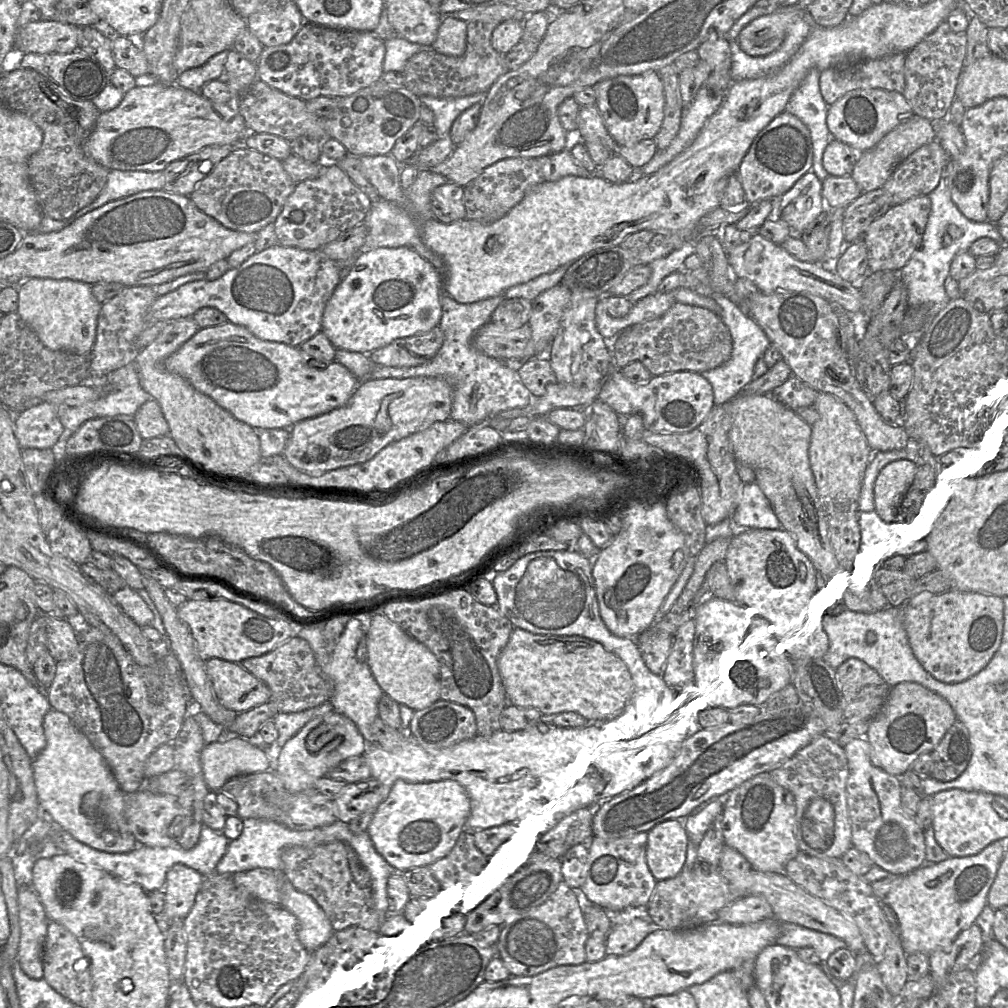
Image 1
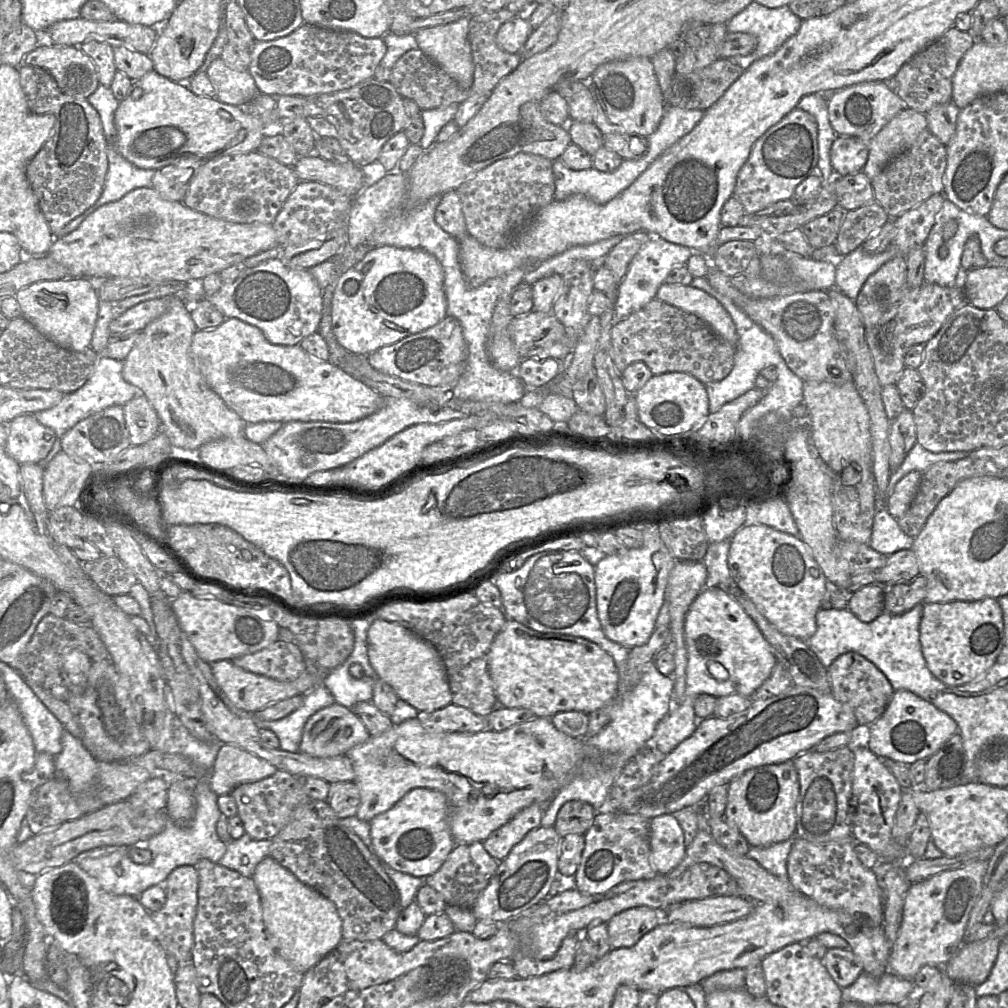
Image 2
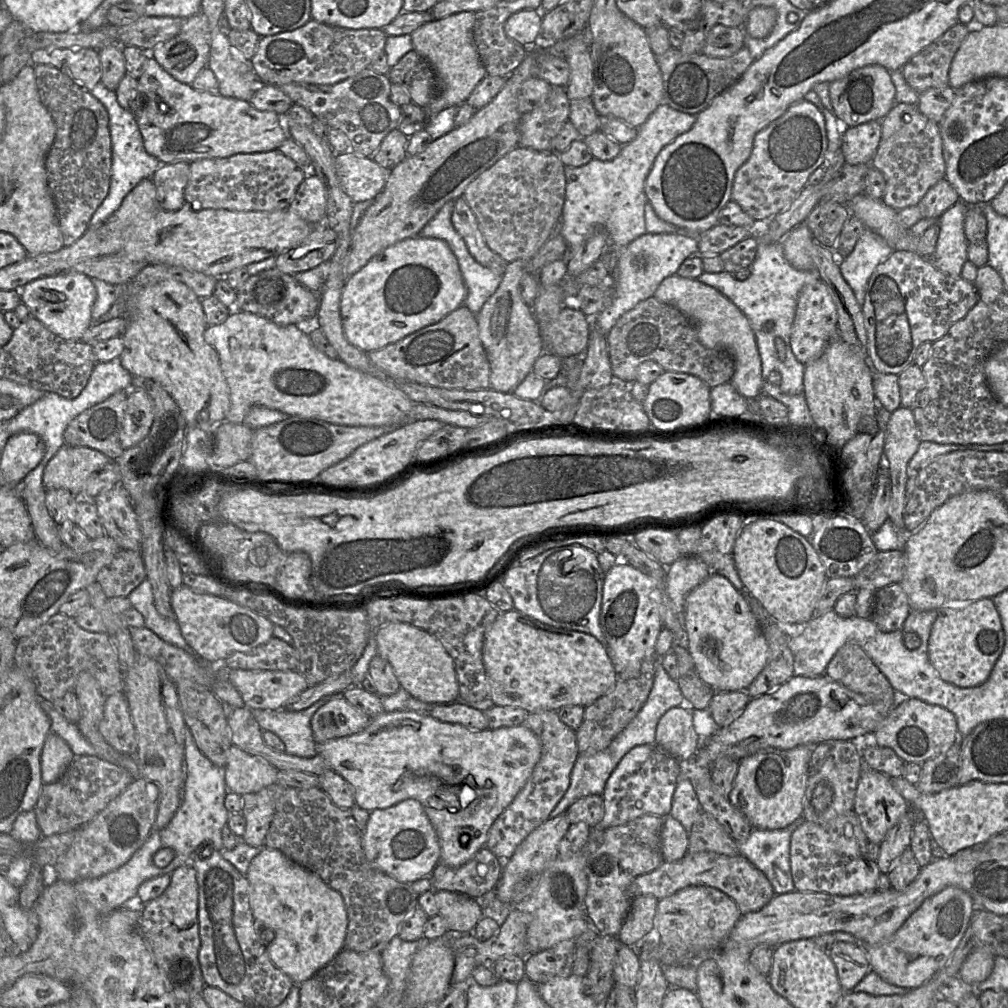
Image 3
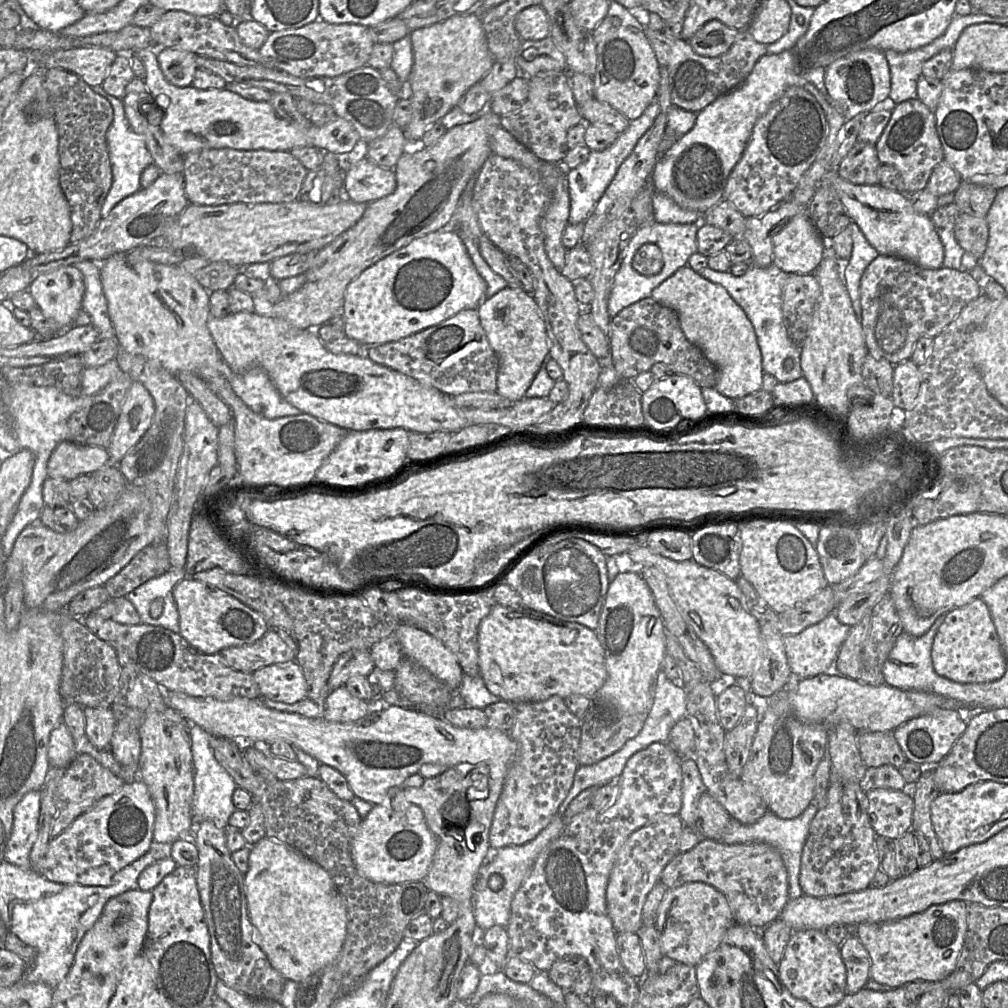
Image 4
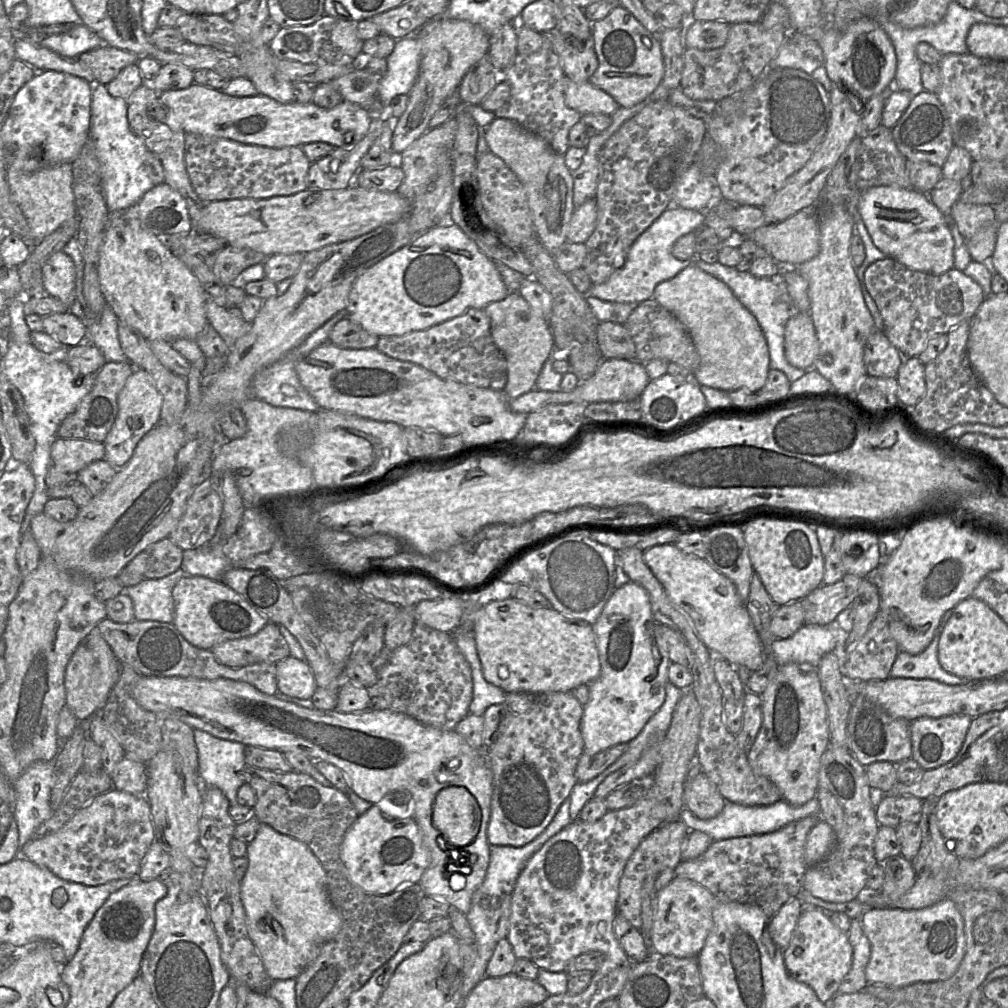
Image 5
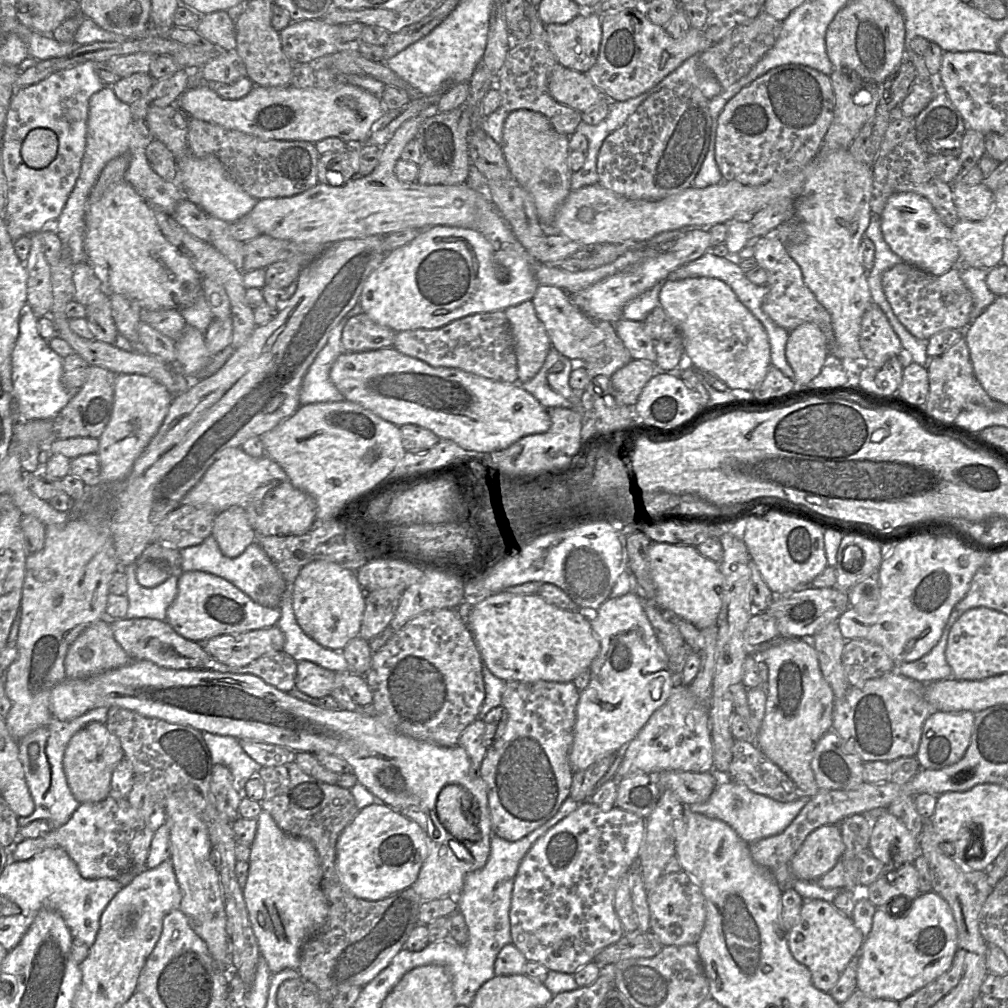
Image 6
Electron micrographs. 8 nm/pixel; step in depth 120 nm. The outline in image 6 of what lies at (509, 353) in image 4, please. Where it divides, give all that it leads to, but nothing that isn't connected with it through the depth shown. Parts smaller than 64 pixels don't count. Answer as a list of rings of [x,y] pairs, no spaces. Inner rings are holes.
[[[531,301],[509,307],[504,313],[511,326],[518,384],[524,384],[533,379],[542,368],[552,345]]]

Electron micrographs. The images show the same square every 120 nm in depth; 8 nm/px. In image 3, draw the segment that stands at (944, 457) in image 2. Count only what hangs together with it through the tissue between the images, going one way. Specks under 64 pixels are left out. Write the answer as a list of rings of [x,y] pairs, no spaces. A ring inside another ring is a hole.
[[[921,441],[916,453],[911,458],[908,468],[909,475],[917,474],[935,458],[954,451],[976,450],[976,451],[1001,451],[1001,444],[981,445],[981,444],[939,444],[930,441]]]

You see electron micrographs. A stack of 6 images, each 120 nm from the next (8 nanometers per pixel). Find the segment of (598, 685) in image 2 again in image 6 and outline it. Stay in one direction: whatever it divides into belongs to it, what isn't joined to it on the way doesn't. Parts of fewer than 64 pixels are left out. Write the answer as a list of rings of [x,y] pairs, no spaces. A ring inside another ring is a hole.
[[[506,591],[494,593],[482,601],[478,602],[471,609],[468,616],[468,626],[472,632],[475,644],[480,652],[482,664],[485,664],[493,675],[507,681],[536,682],[539,680],[549,682],[573,682],[573,680],[583,671],[589,670],[589,667],[595,657],[599,654],[600,644],[597,636],[594,634],[590,619],[584,611],[567,611],[558,608],[555,605],[547,603],[542,597],[536,594],[512,594]]]

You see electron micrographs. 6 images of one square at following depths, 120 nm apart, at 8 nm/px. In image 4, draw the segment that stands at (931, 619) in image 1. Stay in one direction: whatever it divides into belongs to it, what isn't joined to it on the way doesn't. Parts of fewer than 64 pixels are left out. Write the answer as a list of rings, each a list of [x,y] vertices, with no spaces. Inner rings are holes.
[[[981,597],[946,613],[934,637],[931,658],[938,675],[958,683],[987,683],[1005,674],[1006,659],[997,630]]]

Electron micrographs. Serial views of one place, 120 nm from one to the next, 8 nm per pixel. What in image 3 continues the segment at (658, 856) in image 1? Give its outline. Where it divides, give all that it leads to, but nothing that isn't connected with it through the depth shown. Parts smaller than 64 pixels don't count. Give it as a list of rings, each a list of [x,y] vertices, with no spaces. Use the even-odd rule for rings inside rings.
[[[672,816],[663,820],[661,850],[666,862],[676,862],[688,854],[689,834],[683,825]]]

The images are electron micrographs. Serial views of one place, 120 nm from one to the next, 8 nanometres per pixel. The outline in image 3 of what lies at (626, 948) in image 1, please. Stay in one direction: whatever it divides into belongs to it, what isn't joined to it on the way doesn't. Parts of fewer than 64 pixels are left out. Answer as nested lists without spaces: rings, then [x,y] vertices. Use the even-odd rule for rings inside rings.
[[[650,895],[633,898],[630,910],[617,935],[622,945],[638,949],[640,943],[651,938],[655,929],[658,902],[658,899]]]

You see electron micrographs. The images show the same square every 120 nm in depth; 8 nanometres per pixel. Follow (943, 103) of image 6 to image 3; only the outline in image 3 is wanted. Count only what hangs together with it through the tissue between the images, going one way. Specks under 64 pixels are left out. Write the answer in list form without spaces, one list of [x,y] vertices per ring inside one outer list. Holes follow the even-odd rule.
[[[918,111],[895,134],[881,139],[871,167],[879,170],[885,178],[881,200],[886,205],[897,211],[917,205],[932,186],[945,178],[943,143],[938,123]]]

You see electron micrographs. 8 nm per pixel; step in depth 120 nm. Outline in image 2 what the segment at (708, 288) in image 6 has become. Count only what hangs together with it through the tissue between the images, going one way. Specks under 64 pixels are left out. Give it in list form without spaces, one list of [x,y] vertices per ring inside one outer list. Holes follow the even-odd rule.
[[[664,282],[659,287],[656,298],[698,316],[727,342],[733,346],[737,344],[738,335],[731,316],[722,304],[707,292],[691,285]]]

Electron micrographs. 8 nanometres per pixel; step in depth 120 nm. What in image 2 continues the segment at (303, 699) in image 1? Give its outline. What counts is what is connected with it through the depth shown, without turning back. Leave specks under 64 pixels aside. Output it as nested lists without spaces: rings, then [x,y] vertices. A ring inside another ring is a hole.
[[[283,640],[231,661],[246,671],[279,681],[295,680],[306,668],[306,658],[300,648],[295,643]]]

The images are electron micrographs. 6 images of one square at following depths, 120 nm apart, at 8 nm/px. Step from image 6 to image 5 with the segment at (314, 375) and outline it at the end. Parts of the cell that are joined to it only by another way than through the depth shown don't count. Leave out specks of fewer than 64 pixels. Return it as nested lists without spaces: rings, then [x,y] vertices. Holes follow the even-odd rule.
[[[345,311],[334,315],[323,326],[309,335],[298,347],[288,352],[283,358],[272,365],[260,370],[253,378],[250,393],[253,398],[262,400],[271,406],[281,408],[291,408],[295,410],[316,412],[320,409],[316,401],[311,397],[307,390],[301,385],[296,373],[296,363],[306,357],[312,350],[320,345],[329,342],[329,334],[335,324],[347,317]]]

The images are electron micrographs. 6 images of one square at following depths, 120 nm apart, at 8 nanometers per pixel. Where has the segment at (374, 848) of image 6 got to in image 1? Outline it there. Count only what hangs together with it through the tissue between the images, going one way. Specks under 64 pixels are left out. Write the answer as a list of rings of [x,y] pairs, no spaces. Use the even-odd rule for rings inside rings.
[[[399,779],[393,784],[387,799],[377,808],[367,832],[377,852],[403,875],[416,868],[429,867],[446,857],[460,837],[469,832],[470,814],[470,798],[466,790],[456,781],[410,783]]]

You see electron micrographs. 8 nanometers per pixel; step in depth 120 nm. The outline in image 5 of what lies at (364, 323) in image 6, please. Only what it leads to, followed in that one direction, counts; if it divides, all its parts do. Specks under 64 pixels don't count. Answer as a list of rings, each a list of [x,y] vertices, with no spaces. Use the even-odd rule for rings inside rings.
[[[348,318],[341,319],[329,334],[329,342],[339,348],[370,349],[375,348],[379,336],[364,330]]]

